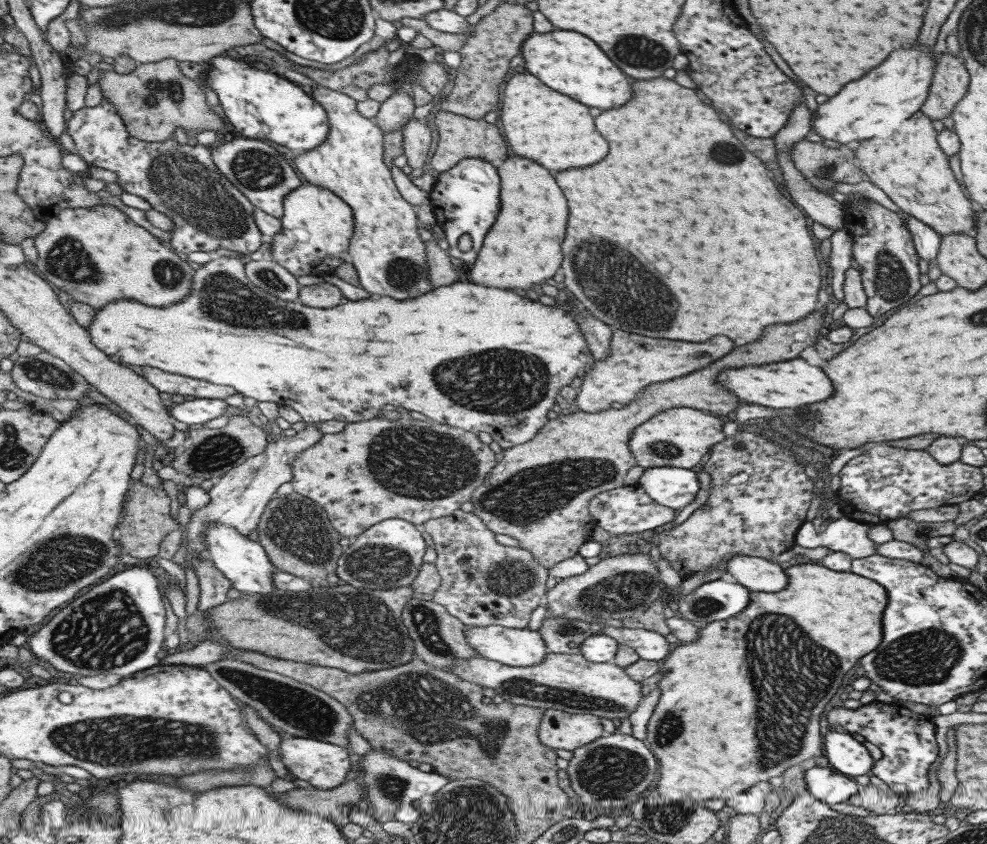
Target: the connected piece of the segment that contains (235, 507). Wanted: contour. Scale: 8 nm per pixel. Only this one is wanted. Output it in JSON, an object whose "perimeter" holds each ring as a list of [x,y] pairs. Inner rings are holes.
{"perimeter":[[[306,423],[302,430],[293,436],[281,434],[276,442],[266,443],[263,452],[246,458],[241,464],[224,472],[207,490],[209,500],[197,510],[191,512],[187,523],[187,546],[186,559],[208,559],[207,547],[204,542],[204,526],[209,523],[223,523],[234,528],[239,535],[247,536],[251,530],[256,530],[261,513],[266,504],[272,499],[274,492],[281,484],[292,479],[291,465],[300,452],[315,444],[321,437],[322,432],[313,424]]]}

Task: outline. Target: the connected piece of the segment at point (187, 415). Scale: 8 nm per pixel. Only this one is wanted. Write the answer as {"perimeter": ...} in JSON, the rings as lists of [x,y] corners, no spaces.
{"perimeter":[[[186,398],[181,404],[171,404],[171,417],[191,427],[200,427],[203,422],[217,418],[225,412],[224,400]]]}

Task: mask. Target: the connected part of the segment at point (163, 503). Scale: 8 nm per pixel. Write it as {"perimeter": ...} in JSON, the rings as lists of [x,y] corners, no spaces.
{"perimeter":[[[138,479],[130,486],[126,495],[125,516],[119,528],[120,542],[125,553],[128,554],[130,561],[136,562],[138,559],[144,561],[146,558],[151,558],[153,554],[157,554],[157,548],[163,536],[177,529],[178,526],[177,520],[173,522],[169,518],[169,498],[163,489],[149,487]]]}

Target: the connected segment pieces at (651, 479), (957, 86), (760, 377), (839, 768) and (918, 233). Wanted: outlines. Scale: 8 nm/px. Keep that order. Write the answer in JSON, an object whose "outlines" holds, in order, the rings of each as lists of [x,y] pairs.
{"outlines":[[[[670,466],[644,467],[637,485],[657,504],[673,510],[689,504],[699,488],[696,472]]],[[[941,52],[920,111],[931,120],[950,116],[955,104],[963,98],[967,84],[967,72],[960,55]]],[[[800,357],[765,366],[745,366],[735,370],[725,370],[719,374],[719,384],[727,390],[731,390],[739,400],[759,404],[765,408],[799,408],[811,402],[821,402],[833,394],[833,386],[829,378]]],[[[829,730],[823,736],[822,751],[822,761],[845,777],[865,775],[874,764],[869,752],[849,733]]],[[[901,209],[897,210],[896,213],[910,232],[918,258],[925,260],[927,263],[932,261],[935,264],[934,258],[940,243],[939,235],[926,224],[904,213]]]]}

